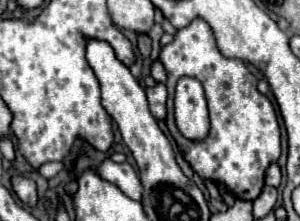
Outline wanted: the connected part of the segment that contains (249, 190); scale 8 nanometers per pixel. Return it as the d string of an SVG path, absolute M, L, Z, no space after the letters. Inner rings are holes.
M196 19L188 27L180 29L174 35L174 41L160 51L160 61L168 71L168 115L166 125L180 147L184 159L204 181L224 185L228 193L236 199L254 201L264 187L264 173L280 157L280 127L276 113L266 95L260 95L256 89L258 79L246 69L240 59L226 59L220 55L214 43L210 27ZM180 77L196 77L206 93L208 111L210 111L210 135L202 143L190 143L184 139L175 124L174 96L176 81Z

